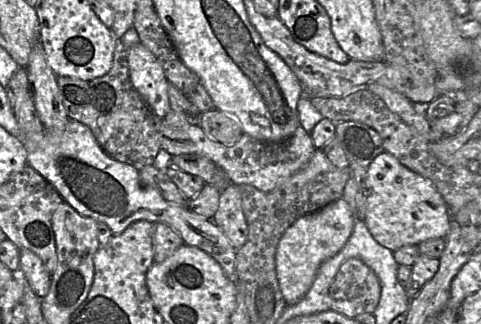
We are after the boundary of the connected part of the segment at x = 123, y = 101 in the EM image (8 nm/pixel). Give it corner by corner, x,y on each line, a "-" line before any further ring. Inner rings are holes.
117,39
111,69
105,75
89,80
59,76
57,85
69,120
88,126
102,150
111,158
137,169
152,165
161,149
162,119
156,116
130,81
127,48

